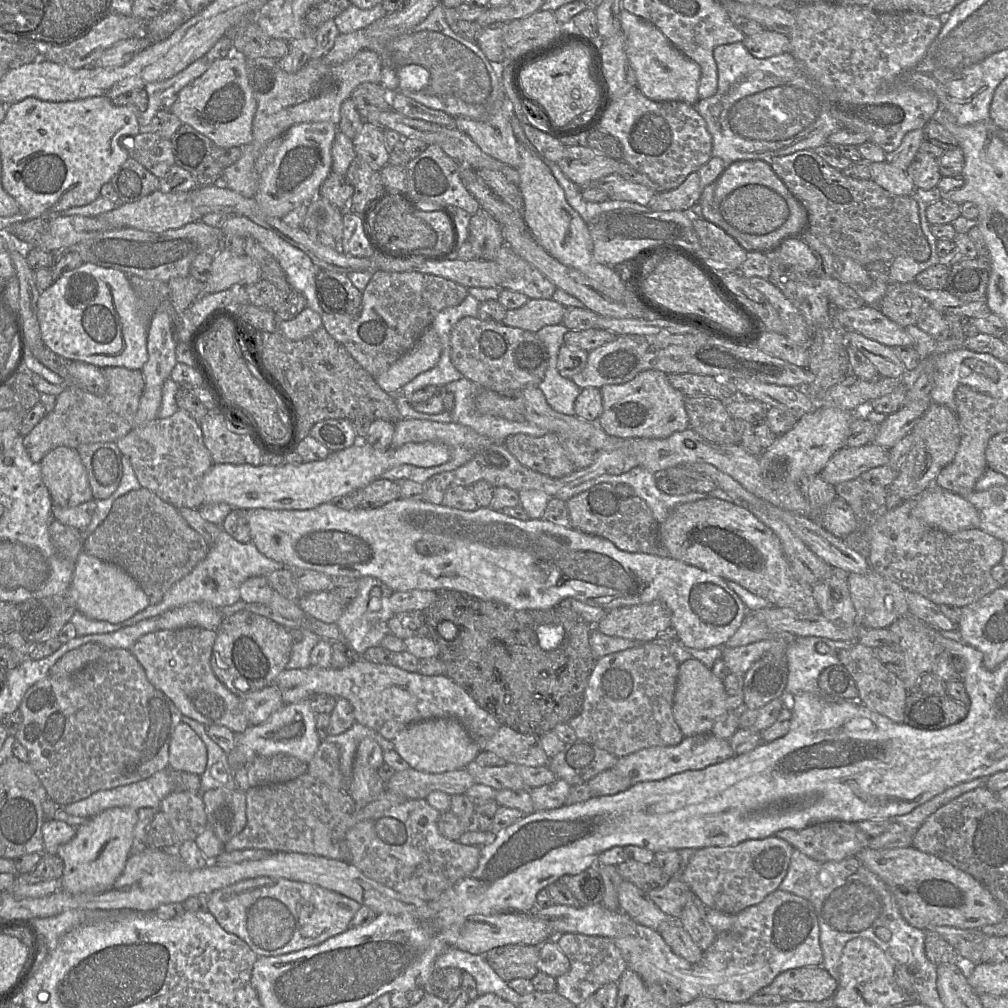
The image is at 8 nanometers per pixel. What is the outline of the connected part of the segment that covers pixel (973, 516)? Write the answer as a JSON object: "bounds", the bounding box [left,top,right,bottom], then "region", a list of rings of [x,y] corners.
{"bounds":[913,483,978,533],"region":[[[936,483],[914,497],[913,515],[927,525],[945,533],[978,528],[978,510],[963,496],[948,491]]]}

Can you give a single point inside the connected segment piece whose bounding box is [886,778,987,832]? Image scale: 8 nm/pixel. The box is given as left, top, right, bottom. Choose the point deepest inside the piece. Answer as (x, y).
(913, 820)

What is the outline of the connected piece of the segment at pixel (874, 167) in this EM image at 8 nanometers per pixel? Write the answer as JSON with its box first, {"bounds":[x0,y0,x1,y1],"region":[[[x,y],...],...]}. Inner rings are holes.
{"bounds":[870,161,915,196],"region":[[[889,161],[870,163],[871,179],[887,191],[899,196],[911,196],[915,186],[904,170]]]}

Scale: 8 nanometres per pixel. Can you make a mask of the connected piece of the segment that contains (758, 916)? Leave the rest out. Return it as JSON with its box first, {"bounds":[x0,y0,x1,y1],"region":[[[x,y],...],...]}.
{"bounds":[612,890,823,1006],"region":[[[776,890],[759,904],[733,915],[732,927],[717,934],[715,941],[704,951],[698,963],[690,963],[675,954],[656,930],[638,924],[633,919],[630,919],[628,924],[621,925],[620,937],[612,939],[620,950],[627,969],[640,976],[653,998],[654,994],[658,997],[668,997],[673,1005],[681,1006],[702,997],[731,1003],[747,1002],[776,976],[789,969],[821,966],[823,953],[819,934],[819,924],[812,904],[795,894]]]}

